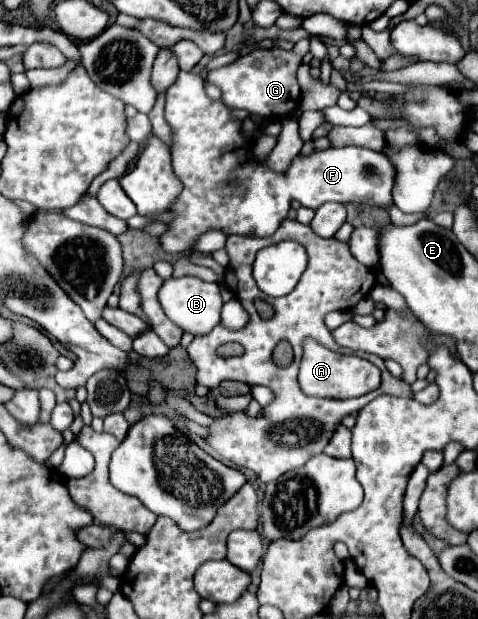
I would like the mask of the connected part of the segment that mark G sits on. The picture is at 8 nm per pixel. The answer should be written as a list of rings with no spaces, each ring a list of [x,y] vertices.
[[[309,38],[299,40],[293,50],[279,50],[279,48],[253,50],[235,60],[233,64],[211,70],[207,74],[207,82],[221,88],[223,104],[229,108],[247,110],[251,116],[259,118],[289,116],[299,106],[301,90],[297,86],[295,72],[307,52],[309,52]]]

